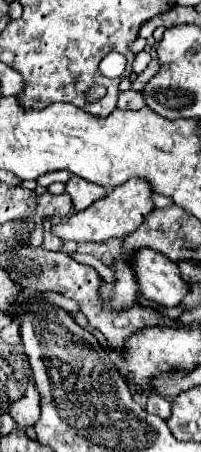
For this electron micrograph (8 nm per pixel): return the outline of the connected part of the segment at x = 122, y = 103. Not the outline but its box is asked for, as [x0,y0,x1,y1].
[117,91,145,109]

